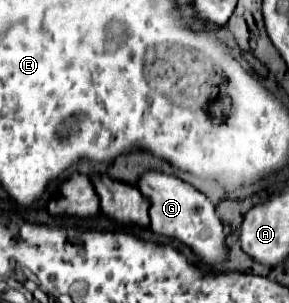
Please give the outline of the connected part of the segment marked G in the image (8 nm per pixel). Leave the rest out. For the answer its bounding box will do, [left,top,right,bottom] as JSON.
[137,171,229,267]

